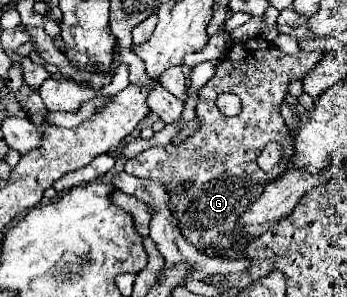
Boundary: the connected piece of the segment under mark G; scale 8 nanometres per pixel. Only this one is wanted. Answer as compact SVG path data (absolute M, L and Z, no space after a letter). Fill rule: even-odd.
M261 35L233 43L219 61L213 79L199 91L197 131L179 145L151 147L125 163L127 173L155 179L169 187L169 207L173 207L173 217L181 227L181 235L191 239L199 251L205 251L205 247L225 247L225 255L217 257L241 257L247 245L241 243L241 247L233 247L233 243L229 243L229 235L239 227L239 215L261 195L267 183L288 168L294 153L293 133L281 117L281 103L289 95L289 83L303 79L323 55L323 51L305 49L287 55L275 43L261 39ZM219 93L239 95L243 109L237 117L227 117L217 109L215 99ZM269 141L281 143L285 157L273 171L264 172L257 165L257 157Z

